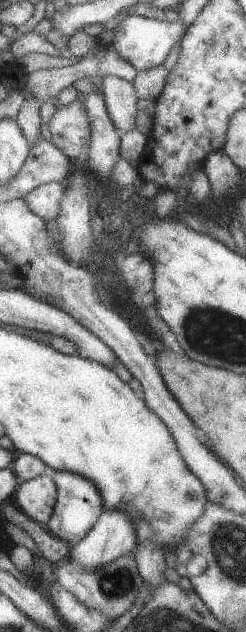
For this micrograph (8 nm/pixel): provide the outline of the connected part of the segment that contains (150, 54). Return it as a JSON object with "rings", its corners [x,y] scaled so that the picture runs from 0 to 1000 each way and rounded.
{"rings":[[[512,25],[451,49],[455,62],[447,68],[394,70],[415,74],[451,71],[480,90],[512,95],[553,112],[569,112],[659,101],[699,71],[736,63],[752,46],[756,41],[728,33],[724,27],[715,32],[683,33],[581,25]]]}

